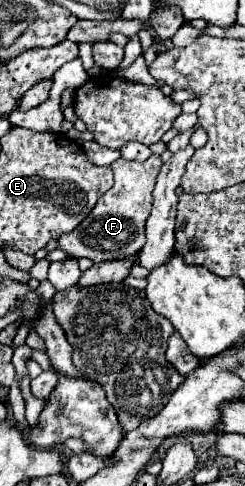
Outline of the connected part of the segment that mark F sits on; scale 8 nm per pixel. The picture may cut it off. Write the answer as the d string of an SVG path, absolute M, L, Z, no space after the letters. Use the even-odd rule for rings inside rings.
M152 155L148 161L126 161L118 159L110 167L114 171L114 187L106 191L92 213L70 233L64 233L58 239L58 247L66 251L70 257L88 257L94 263L110 261L110 259L124 259L130 255L136 255L146 237L144 237L144 223L150 215L152 205L152 189L156 183L156 175L162 161L160 155Z

